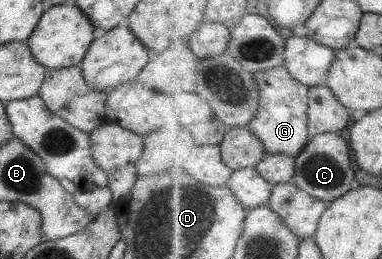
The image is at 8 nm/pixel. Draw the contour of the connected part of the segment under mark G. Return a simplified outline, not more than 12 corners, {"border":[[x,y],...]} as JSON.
{"border":[[285,66],[254,73],[248,127],[268,154],[296,158],[311,139],[309,87]]}

